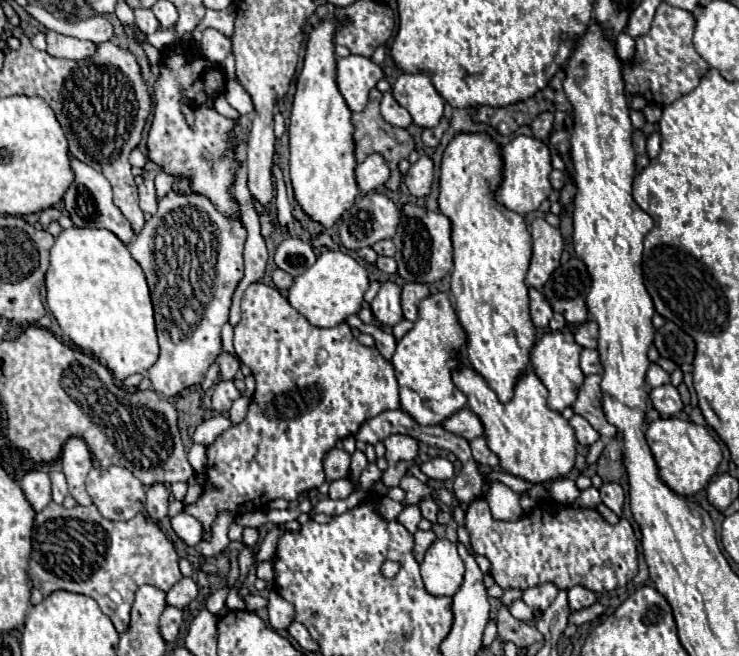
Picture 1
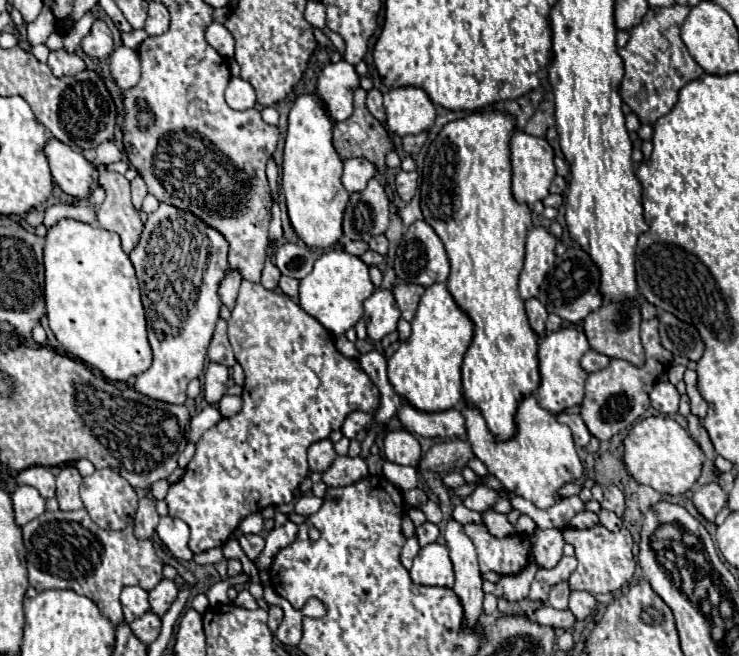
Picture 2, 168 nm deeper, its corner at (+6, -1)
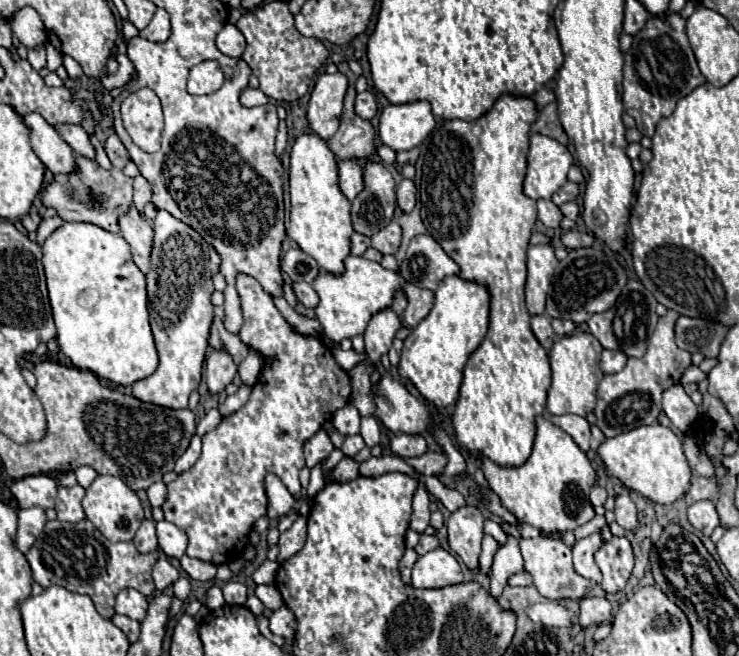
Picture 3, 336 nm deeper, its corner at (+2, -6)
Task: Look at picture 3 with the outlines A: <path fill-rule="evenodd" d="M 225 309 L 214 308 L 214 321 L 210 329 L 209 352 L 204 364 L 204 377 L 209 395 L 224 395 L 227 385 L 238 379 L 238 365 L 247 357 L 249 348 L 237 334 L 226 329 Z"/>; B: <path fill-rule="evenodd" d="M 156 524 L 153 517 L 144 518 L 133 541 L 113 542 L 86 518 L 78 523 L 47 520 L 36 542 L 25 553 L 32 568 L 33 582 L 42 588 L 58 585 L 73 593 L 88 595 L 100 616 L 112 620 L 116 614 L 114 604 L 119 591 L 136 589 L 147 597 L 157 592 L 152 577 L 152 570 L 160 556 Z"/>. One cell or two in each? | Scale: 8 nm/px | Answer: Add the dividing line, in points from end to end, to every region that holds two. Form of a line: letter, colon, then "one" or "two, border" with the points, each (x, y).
A: two, border (210, 349), (224, 350), (236, 366)
B: two, border (133, 541), (139, 552), (158, 550)

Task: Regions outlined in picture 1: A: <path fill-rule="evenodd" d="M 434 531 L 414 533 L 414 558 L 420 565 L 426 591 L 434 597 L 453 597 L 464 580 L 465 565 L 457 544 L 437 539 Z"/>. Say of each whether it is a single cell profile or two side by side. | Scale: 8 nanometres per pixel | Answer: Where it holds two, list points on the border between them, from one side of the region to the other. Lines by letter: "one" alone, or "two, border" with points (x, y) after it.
A: two, border (436, 538), (424, 553), (421, 563)

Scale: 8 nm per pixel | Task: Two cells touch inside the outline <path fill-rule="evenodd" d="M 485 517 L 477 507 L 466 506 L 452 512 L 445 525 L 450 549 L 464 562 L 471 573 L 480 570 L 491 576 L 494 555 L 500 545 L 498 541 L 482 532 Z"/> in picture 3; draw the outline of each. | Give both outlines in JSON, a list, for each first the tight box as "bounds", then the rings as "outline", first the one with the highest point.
[{"bounds":[445,506,485,573],"outline":[[[466,506],[452,512],[445,525],[450,549],[471,573],[479,570],[485,517],[477,507]]]},{"bounds":[479,534,500,576],"outline":[[[487,534],[483,536],[479,557],[479,570],[483,575],[491,576],[494,555],[496,555],[499,547],[500,545],[494,537]]]}]

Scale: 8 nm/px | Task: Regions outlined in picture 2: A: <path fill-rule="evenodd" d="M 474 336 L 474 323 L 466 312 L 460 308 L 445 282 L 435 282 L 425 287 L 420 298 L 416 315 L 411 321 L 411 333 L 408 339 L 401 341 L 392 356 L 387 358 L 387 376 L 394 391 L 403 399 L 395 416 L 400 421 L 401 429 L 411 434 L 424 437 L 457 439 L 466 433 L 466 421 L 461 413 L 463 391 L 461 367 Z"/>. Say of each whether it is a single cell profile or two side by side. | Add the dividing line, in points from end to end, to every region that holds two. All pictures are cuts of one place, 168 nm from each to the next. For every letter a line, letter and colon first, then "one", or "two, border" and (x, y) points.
A: two, border (403, 401), (407, 401), (422, 411), (440, 411), (450, 407), (459, 408)

